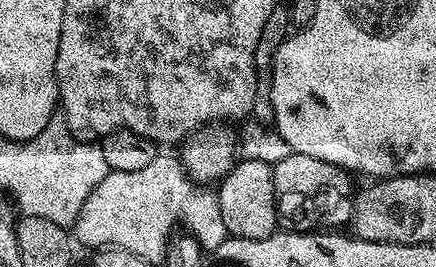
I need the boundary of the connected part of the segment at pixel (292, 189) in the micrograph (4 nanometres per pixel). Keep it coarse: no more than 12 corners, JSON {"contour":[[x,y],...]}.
{"contour":[[292,152],[272,163],[277,213],[297,232],[341,228],[354,175]]}

